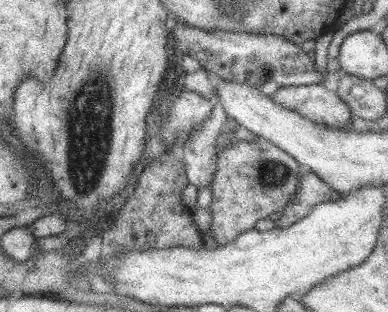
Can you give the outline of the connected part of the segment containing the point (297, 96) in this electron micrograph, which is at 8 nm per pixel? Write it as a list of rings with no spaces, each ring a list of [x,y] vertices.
[[[322,84],[279,86],[270,99],[283,108],[290,108],[299,116],[325,127],[343,128],[351,124],[349,107],[335,91],[329,91]]]

